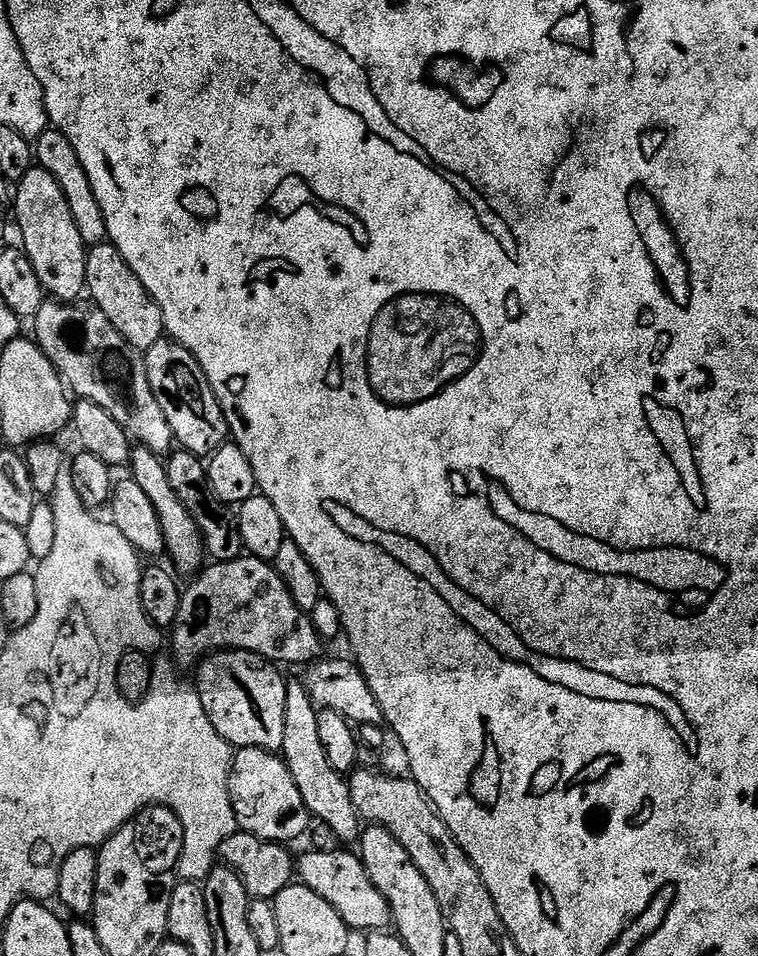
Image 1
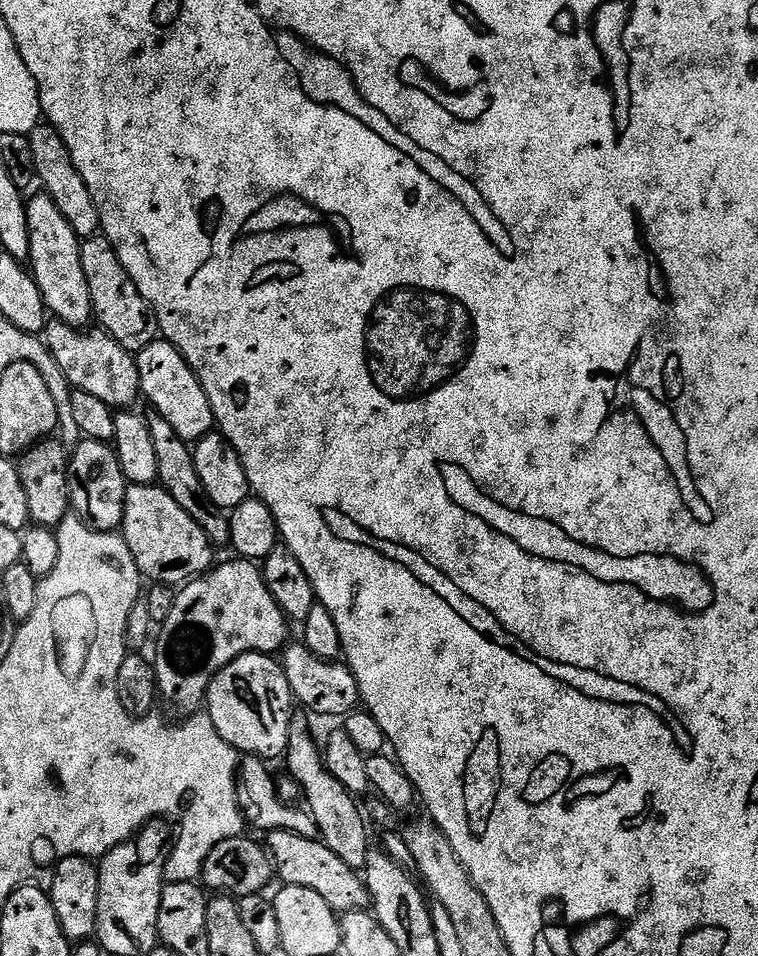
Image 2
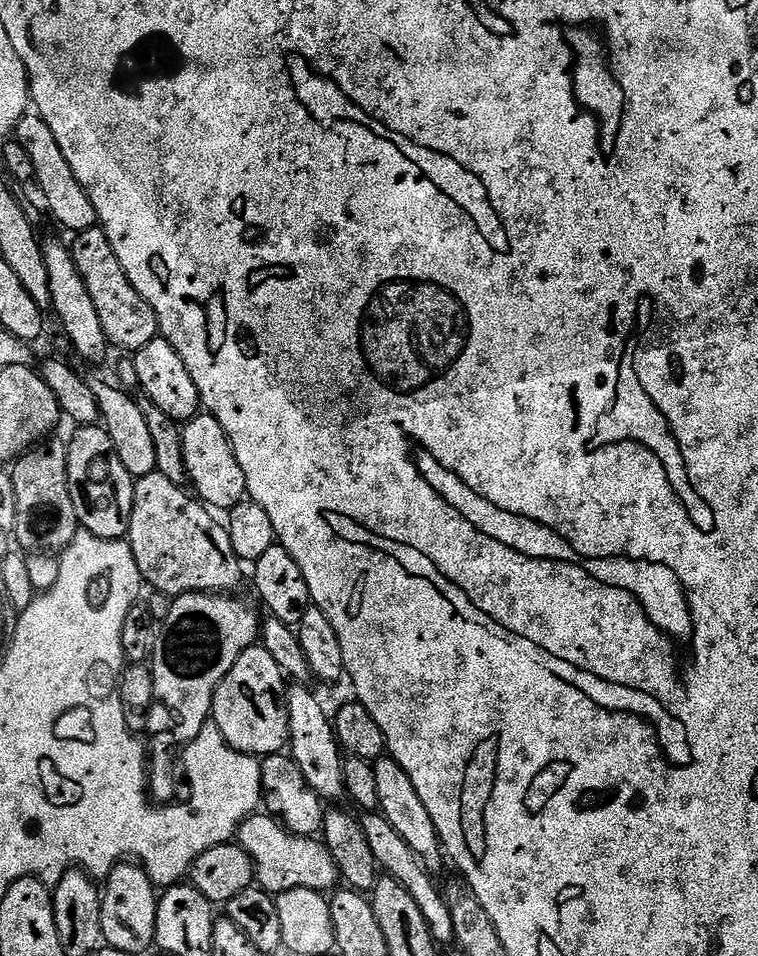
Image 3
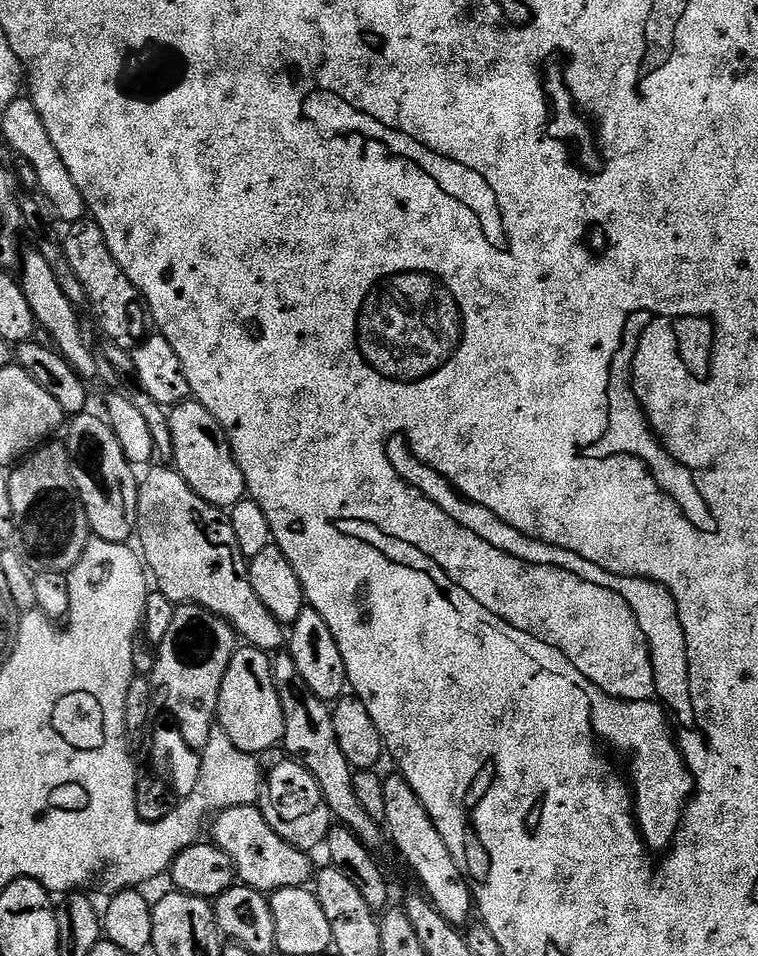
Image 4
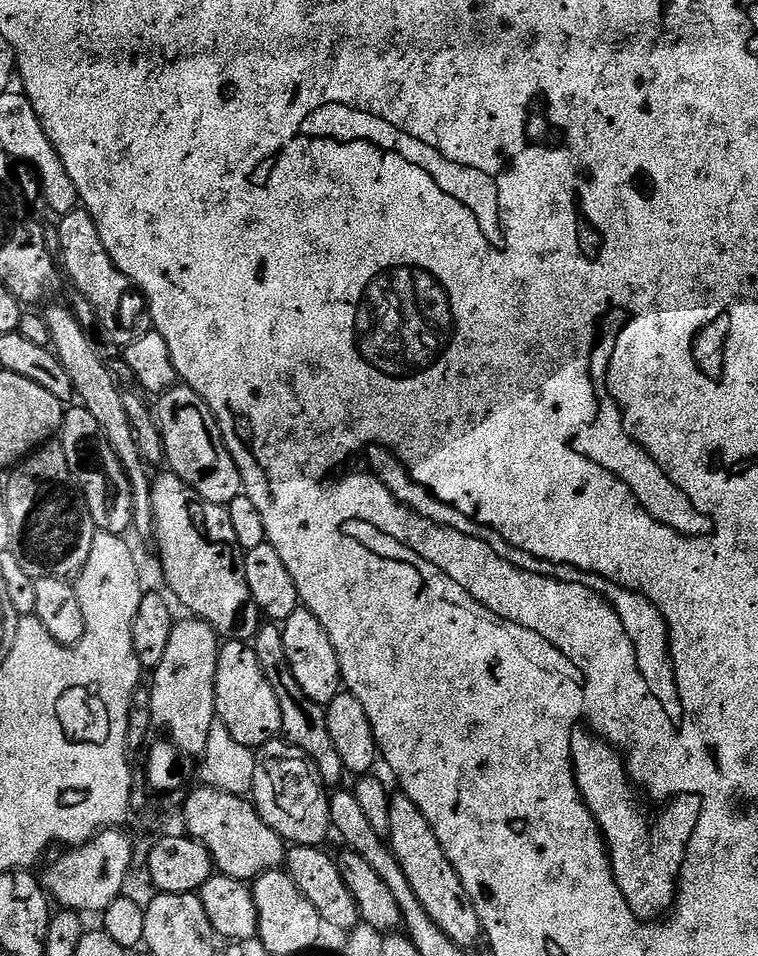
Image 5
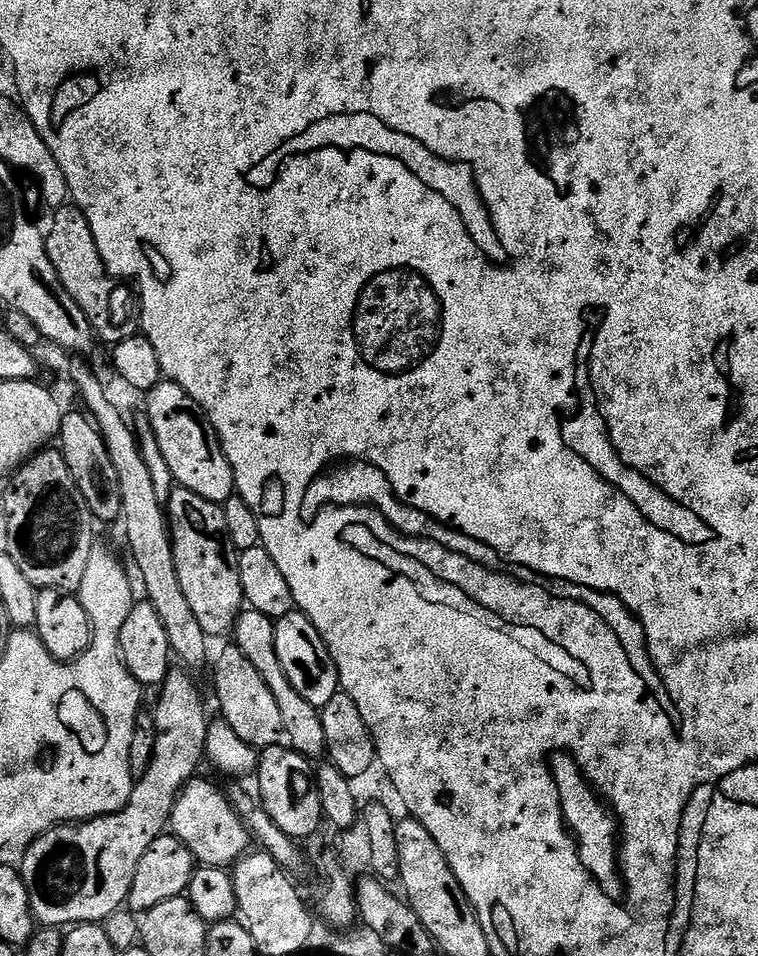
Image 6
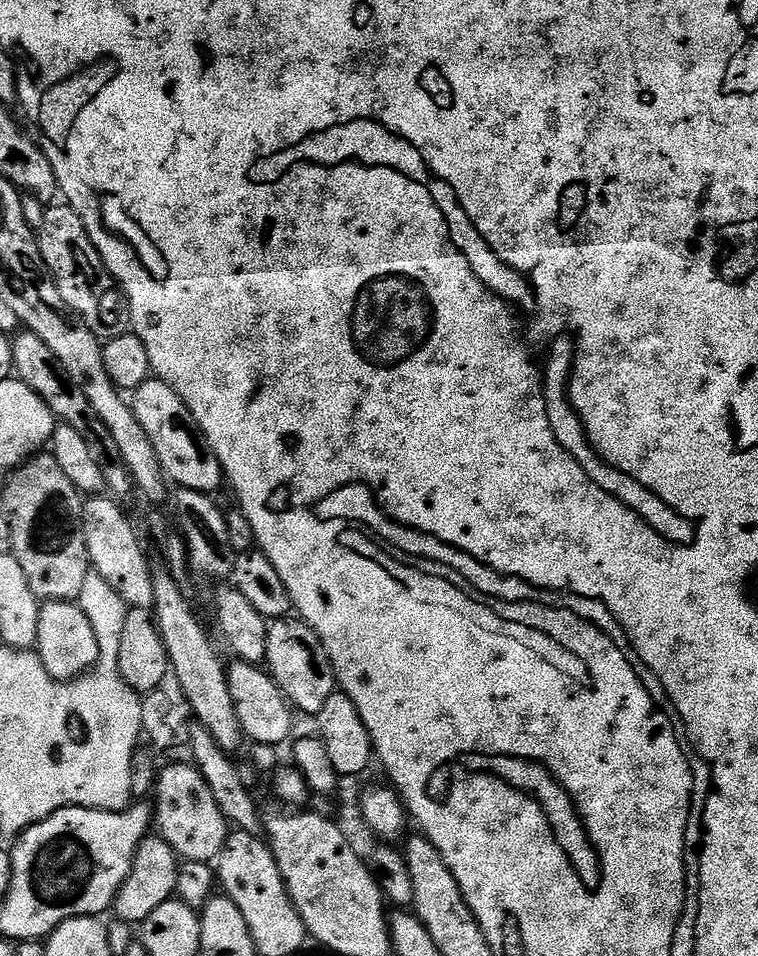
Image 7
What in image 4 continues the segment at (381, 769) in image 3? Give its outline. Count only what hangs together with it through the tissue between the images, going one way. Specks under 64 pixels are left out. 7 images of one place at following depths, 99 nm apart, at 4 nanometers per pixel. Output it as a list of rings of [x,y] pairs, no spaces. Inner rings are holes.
[[[399,774],[384,776],[384,789],[386,790],[386,814],[382,821],[386,829],[387,839],[390,844],[400,851],[402,859],[408,863],[410,871],[416,875],[416,880],[421,884],[423,895],[446,918],[446,922],[457,926],[464,926],[471,916],[474,916],[474,901],[472,891],[464,880],[464,875],[458,870],[450,850],[446,850],[446,842],[442,842],[442,834],[434,826],[430,814],[426,814],[426,806],[410,790],[410,782]]]

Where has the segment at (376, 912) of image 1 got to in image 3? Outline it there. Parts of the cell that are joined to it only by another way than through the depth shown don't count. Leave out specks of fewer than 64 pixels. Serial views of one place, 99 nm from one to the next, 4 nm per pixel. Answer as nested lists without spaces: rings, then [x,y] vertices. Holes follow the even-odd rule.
[[[257,814],[243,820],[238,833],[238,843],[242,850],[246,850],[246,854],[250,854],[252,864],[256,867],[255,883],[269,894],[279,894],[286,890],[298,890],[299,888],[327,893],[328,888],[335,889],[337,887],[337,885],[335,886],[336,880],[338,884],[341,879],[334,858],[324,843],[312,836],[298,836],[288,831],[286,827],[278,823],[277,817],[274,815]]]

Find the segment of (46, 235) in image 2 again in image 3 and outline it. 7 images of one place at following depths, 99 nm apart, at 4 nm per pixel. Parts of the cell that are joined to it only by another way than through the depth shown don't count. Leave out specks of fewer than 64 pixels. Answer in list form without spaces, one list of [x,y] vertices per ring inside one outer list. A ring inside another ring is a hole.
[[[46,240],[42,247],[49,273],[51,311],[56,312],[61,324],[59,326],[61,331],[74,344],[74,348],[78,352],[77,357],[80,360],[84,359],[92,364],[102,363],[107,352],[110,352],[110,345],[108,339],[105,338],[105,330],[102,329],[94,302],[91,301],[90,294],[87,293],[86,284],[83,282],[78,268],[74,266],[71,249],[54,240]]]

